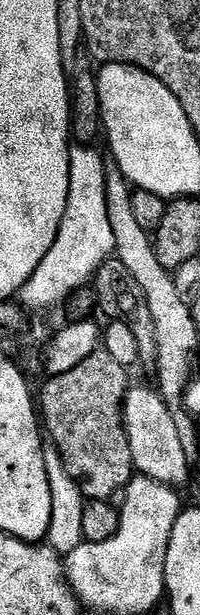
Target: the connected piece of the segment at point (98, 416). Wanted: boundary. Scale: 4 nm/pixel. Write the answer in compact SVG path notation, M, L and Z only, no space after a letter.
M98 348L83 360L83 364L71 368L71 372L52 375L41 394L39 390L39 418L44 433L60 452L67 472L76 480L81 493L89 500L109 500L114 497L112 494L120 495L135 474L123 417L125 393L131 389L129 374L126 366L116 363L104 348Z

